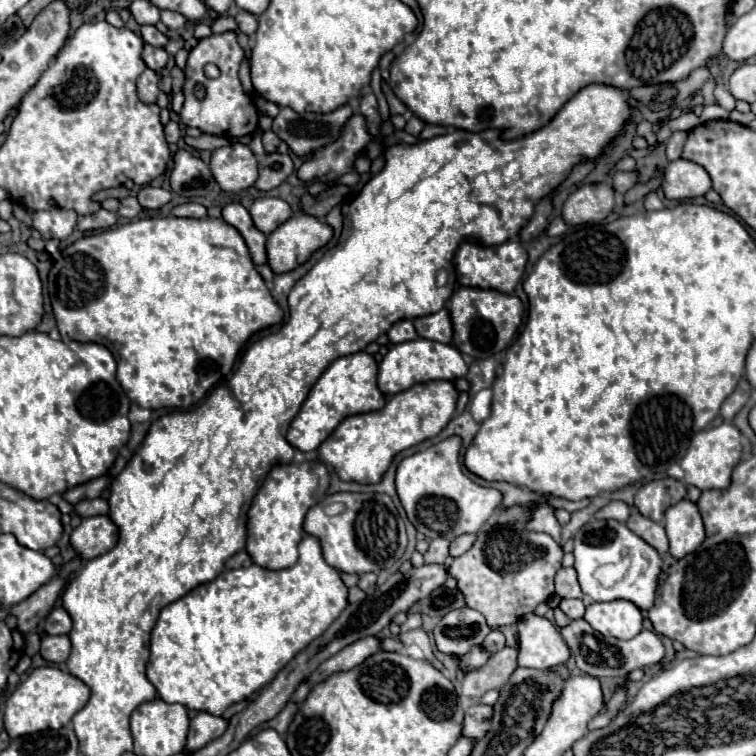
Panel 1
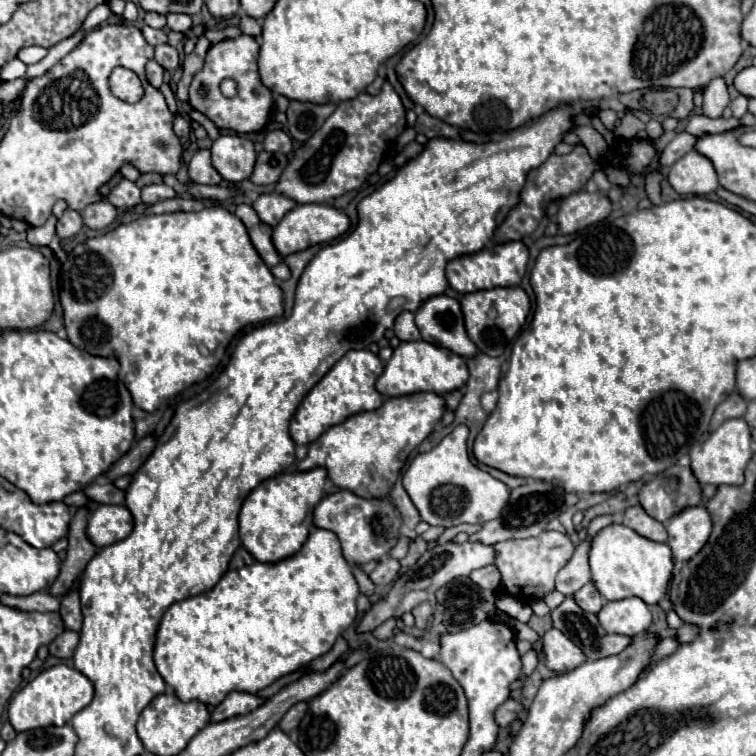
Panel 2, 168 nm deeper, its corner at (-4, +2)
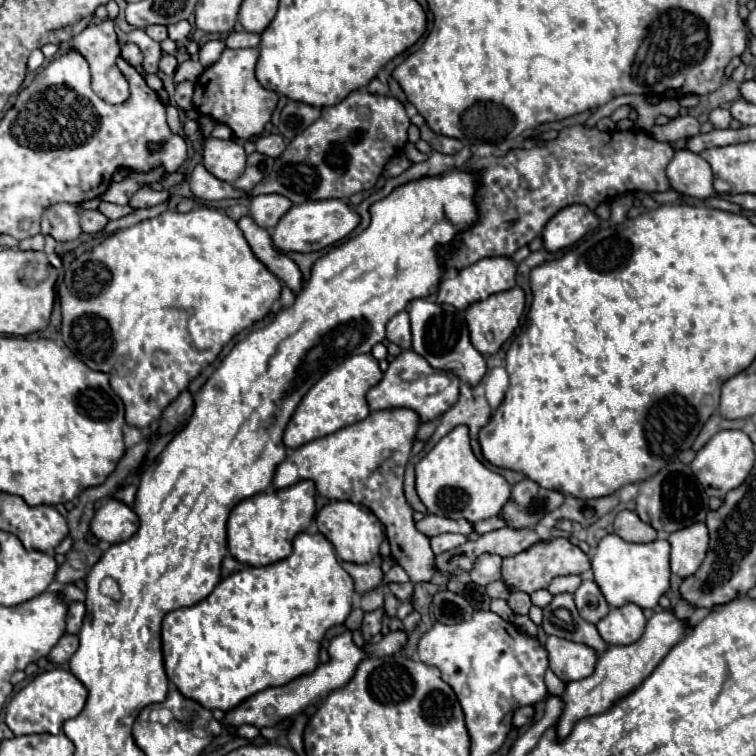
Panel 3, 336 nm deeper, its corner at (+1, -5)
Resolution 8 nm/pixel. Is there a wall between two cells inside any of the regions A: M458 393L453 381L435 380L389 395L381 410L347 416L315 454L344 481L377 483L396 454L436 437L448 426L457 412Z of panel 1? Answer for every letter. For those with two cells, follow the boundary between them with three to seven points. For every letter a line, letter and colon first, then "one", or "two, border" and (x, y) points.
A: one

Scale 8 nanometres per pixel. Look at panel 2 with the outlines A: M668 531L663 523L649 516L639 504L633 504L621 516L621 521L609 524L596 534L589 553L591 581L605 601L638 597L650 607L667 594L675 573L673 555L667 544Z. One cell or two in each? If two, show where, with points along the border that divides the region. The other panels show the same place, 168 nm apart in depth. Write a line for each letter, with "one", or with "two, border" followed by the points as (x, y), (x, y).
A: two, border (621, 520), (625, 525), (641, 535), (654, 541), (664, 541), (666, 543)

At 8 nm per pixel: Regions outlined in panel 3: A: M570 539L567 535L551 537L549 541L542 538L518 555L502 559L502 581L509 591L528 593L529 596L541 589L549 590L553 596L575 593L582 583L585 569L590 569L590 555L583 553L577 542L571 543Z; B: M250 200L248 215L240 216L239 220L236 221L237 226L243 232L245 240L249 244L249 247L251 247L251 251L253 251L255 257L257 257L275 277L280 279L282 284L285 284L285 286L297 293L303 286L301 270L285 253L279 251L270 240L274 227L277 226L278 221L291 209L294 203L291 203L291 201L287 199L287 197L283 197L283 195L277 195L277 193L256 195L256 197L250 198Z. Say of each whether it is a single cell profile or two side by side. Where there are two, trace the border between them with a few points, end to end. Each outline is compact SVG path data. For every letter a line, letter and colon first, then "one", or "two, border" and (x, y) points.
A: two, border (583, 575), (575, 573), (555, 576), (550, 581), (548, 589)
B: two, border (247, 215), (259, 225), (270, 233)

